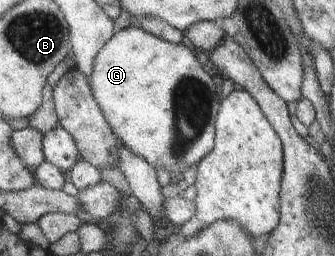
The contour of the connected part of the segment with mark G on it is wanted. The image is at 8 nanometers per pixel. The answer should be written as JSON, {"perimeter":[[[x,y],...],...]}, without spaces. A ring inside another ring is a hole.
{"perimeter":[[[135,26],[125,27],[118,31],[97,55],[93,66],[93,76],[91,76],[90,87],[95,102],[99,104],[101,112],[103,112],[103,116],[105,116],[105,120],[107,120],[109,126],[113,129],[114,134],[119,137],[119,140],[121,140],[127,148],[132,148],[135,154],[146,158],[147,162],[157,170],[163,168],[173,174],[182,174],[188,170],[190,166],[197,167],[216,146],[216,122],[223,99],[218,95],[217,84],[215,84],[213,76],[211,76],[209,72],[205,72],[203,64],[197,60],[197,56],[195,56],[185,44],[171,44],[171,41],[161,40],[161,38],[153,36],[153,34],[147,32],[145,29],[136,28]]]}

